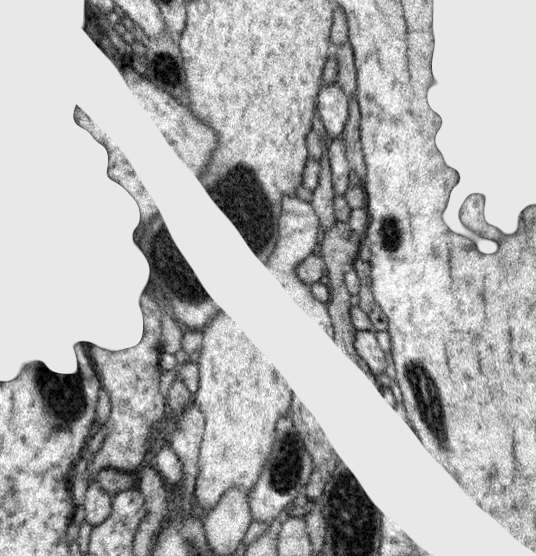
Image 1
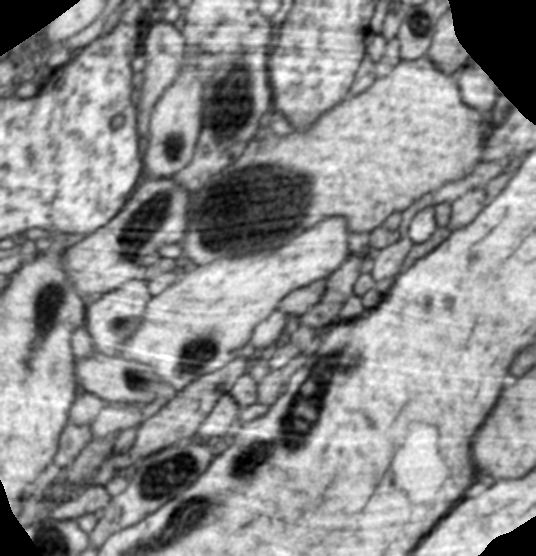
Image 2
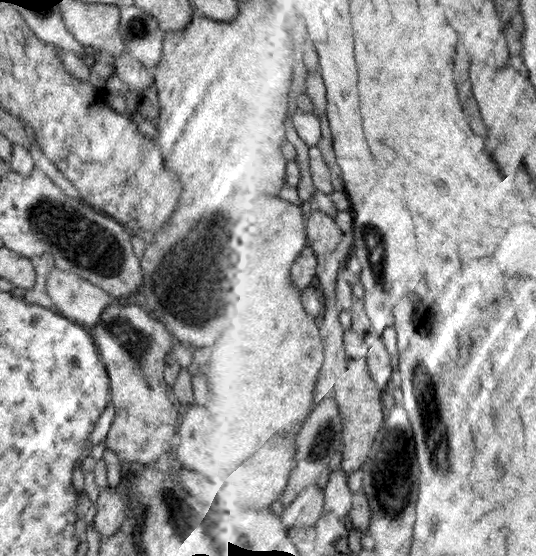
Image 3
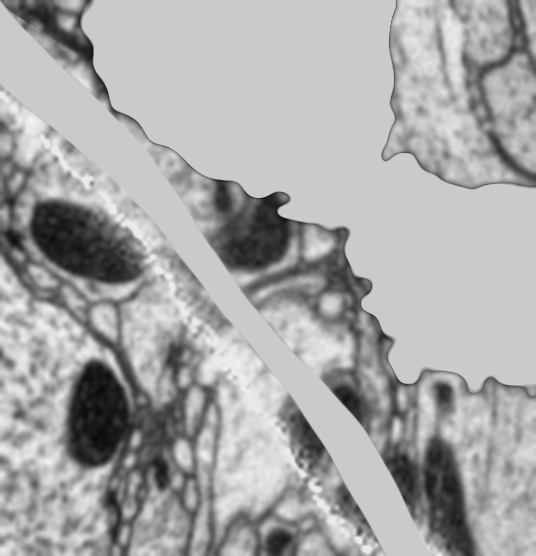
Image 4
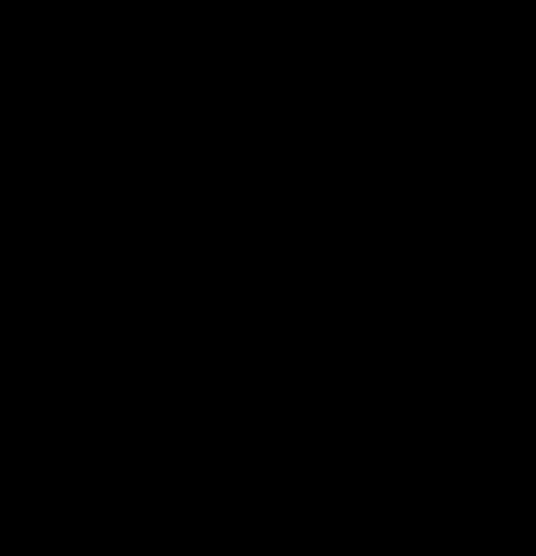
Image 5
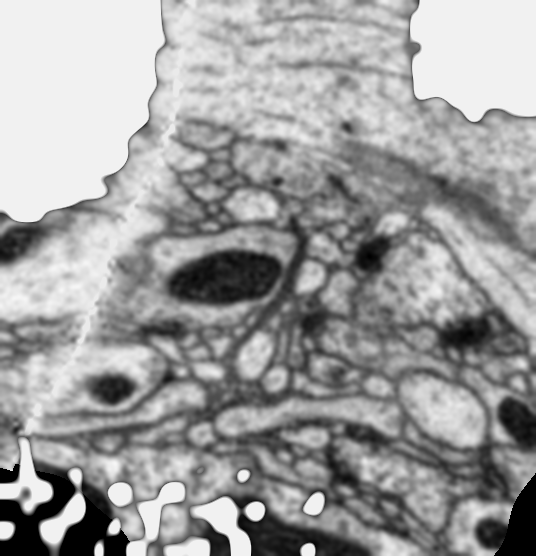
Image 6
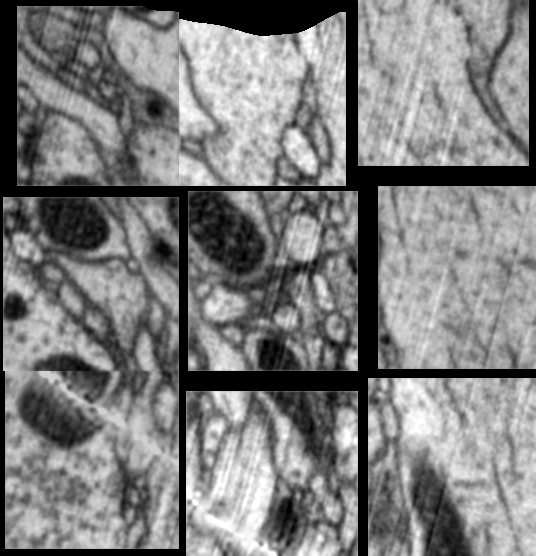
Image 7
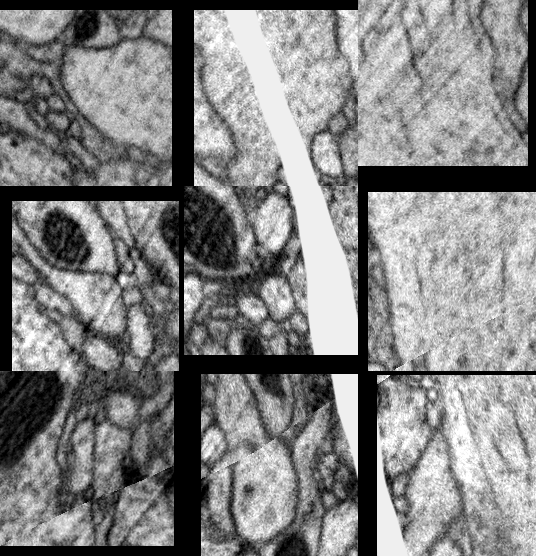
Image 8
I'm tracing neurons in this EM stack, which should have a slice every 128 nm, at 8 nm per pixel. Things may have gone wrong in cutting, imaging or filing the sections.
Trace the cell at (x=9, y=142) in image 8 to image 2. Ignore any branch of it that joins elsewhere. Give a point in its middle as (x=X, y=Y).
(x=221, y=18)

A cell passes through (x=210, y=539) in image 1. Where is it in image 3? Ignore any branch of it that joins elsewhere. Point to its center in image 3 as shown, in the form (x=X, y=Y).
(x=259, y=481)

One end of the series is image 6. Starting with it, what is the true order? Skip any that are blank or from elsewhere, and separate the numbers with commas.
6, 8, 7, 4, 1, 3, 2

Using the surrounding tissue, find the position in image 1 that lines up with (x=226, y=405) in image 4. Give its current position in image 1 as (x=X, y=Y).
(x=210, y=411)

